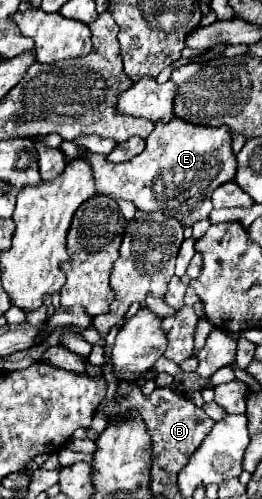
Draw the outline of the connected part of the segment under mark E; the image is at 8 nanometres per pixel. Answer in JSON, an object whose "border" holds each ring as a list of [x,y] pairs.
{"border":[[[175,118],[167,124],[155,124],[145,150],[127,162],[113,164],[107,156],[87,152],[85,148],[79,148],[79,154],[73,160],[77,158],[85,158],[91,164],[97,194],[129,200],[141,212],[163,212],[165,216],[177,218],[183,226],[193,226],[195,222],[209,218],[209,212],[213,210],[211,192],[233,180],[237,170],[227,128],[197,126]]]}

